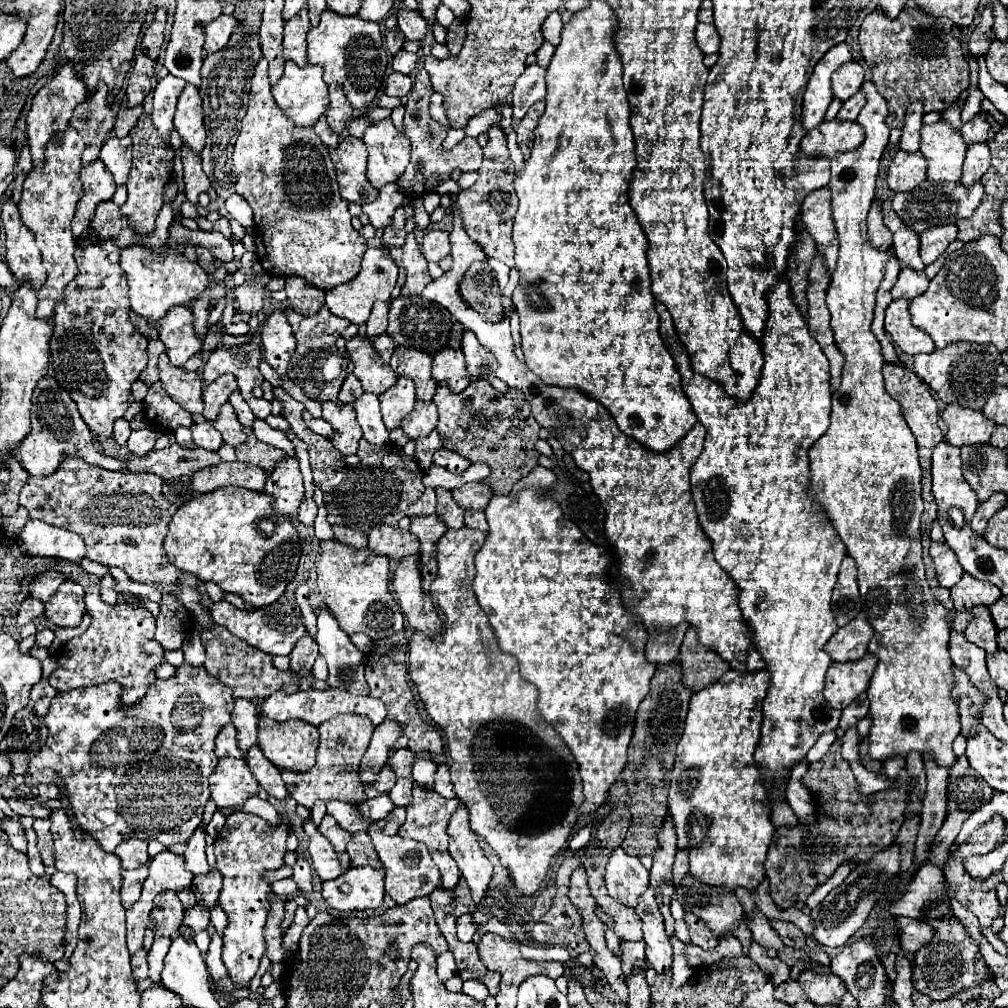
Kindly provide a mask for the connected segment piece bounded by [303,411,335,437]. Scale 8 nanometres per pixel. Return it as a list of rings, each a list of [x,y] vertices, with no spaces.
[[[303,411],[303,419],[305,419],[307,427],[309,427],[313,433],[325,435],[325,437],[333,437],[335,431],[331,429],[331,423],[327,423],[327,421],[323,421],[323,419],[315,419],[309,411]]]

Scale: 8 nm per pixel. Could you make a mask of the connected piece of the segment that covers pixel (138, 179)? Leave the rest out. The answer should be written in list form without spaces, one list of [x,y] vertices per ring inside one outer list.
[[[141,115],[135,129],[131,129],[129,135],[133,139],[133,167],[127,179],[127,191],[129,191],[127,203],[121,207],[121,211],[129,219],[129,227],[133,229],[133,233],[149,235],[153,233],[157,213],[163,207],[163,191],[165,191],[165,183],[171,178],[171,167],[173,167],[167,161],[173,159],[173,153],[171,147],[167,147],[163,139],[157,135],[149,115]]]

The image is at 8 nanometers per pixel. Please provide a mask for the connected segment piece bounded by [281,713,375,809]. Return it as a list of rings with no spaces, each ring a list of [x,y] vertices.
[[[355,713],[339,715],[339,717],[333,717],[331,721],[325,721],[323,725],[319,725],[317,763],[305,773],[281,771],[283,781],[289,789],[289,795],[307,809],[311,809],[317,799],[363,803],[367,797],[365,797],[361,781],[359,781],[359,761],[361,761],[363,753],[367,751],[373,731],[375,731],[375,727],[371,725],[371,721],[367,721],[367,717],[359,717]]]

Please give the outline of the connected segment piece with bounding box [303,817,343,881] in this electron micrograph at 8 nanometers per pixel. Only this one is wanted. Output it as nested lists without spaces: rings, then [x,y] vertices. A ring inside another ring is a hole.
[[[305,819],[303,823],[303,831],[309,837],[309,855],[313,861],[313,869],[317,871],[317,875],[321,877],[321,881],[327,879],[335,879],[343,873],[337,853],[331,847],[331,843],[327,841],[327,837],[323,837],[323,833],[317,829],[317,825],[313,823],[313,819]]]

